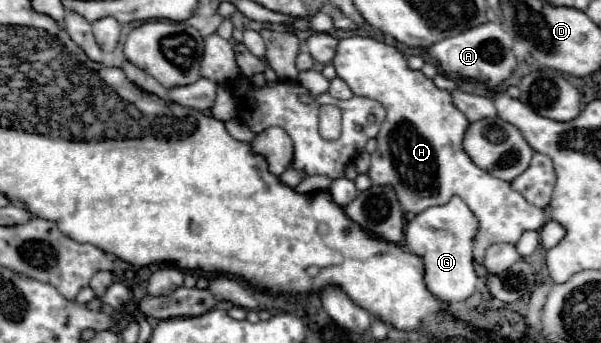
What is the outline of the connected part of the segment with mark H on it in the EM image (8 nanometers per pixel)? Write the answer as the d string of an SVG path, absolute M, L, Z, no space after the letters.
M347 37L337 45L333 65L355 95L377 99L387 109L385 123L377 135L379 147L371 155L369 177L375 185L393 185L405 211L421 213L459 195L479 219L479 235L475 239L477 263L483 261L489 245L517 243L523 231L539 231L547 223L545 211L529 205L509 181L493 177L471 161L463 149L469 119L451 103L449 91L439 89L421 71L409 69L407 59L397 47L371 37Z

